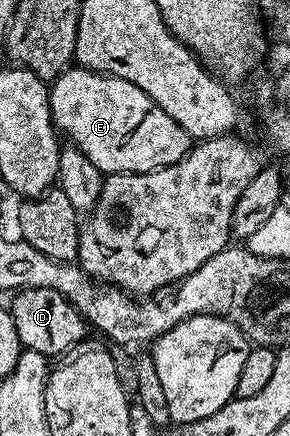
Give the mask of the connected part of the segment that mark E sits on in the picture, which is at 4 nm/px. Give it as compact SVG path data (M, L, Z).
M68 68L50 83L49 89L51 92L51 119L55 122L56 131L58 131L70 145L76 146L81 152L85 152L85 156L89 156L89 160L93 160L93 164L105 176L108 174L144 174L145 172L160 170L166 166L177 164L192 148L193 139L185 132L185 128L181 128L181 124L177 124L177 120L173 120L173 116L165 113L149 95L141 92L141 88L129 84L129 80L114 78L111 74L99 74L96 70Z

